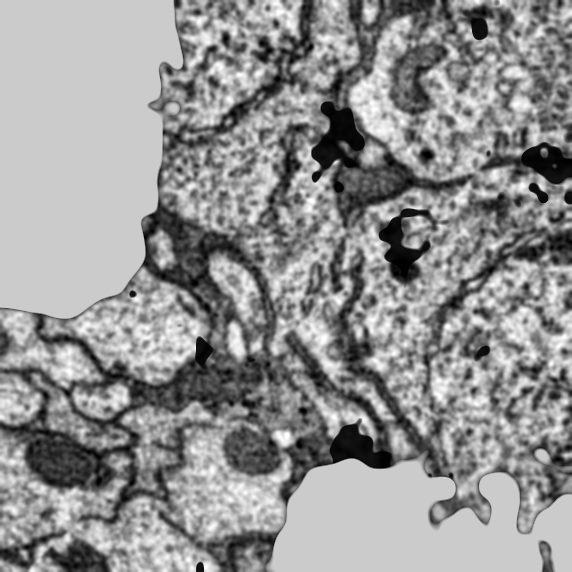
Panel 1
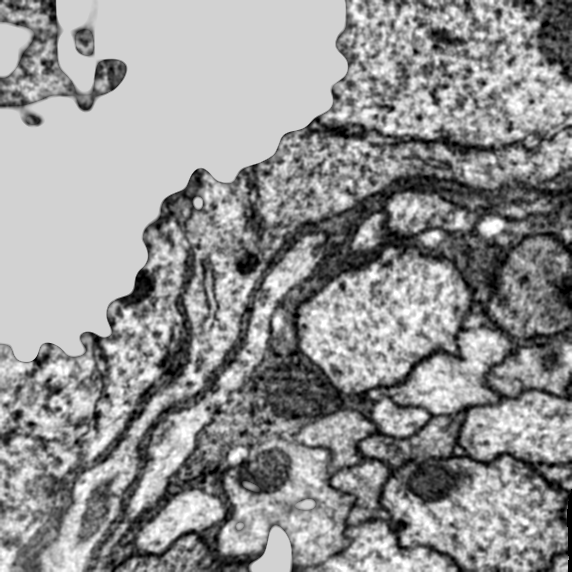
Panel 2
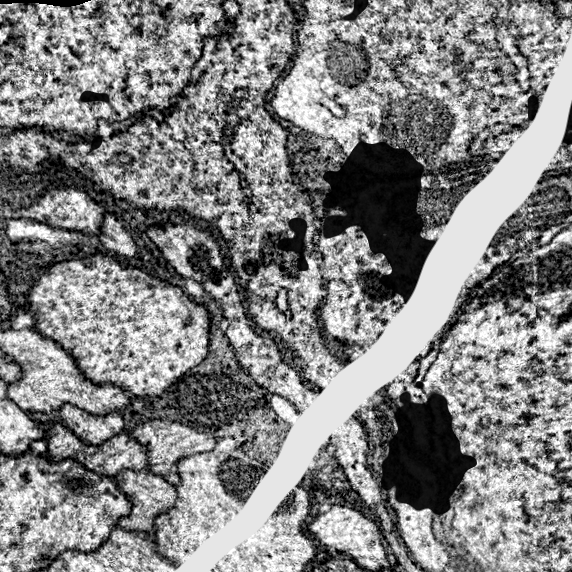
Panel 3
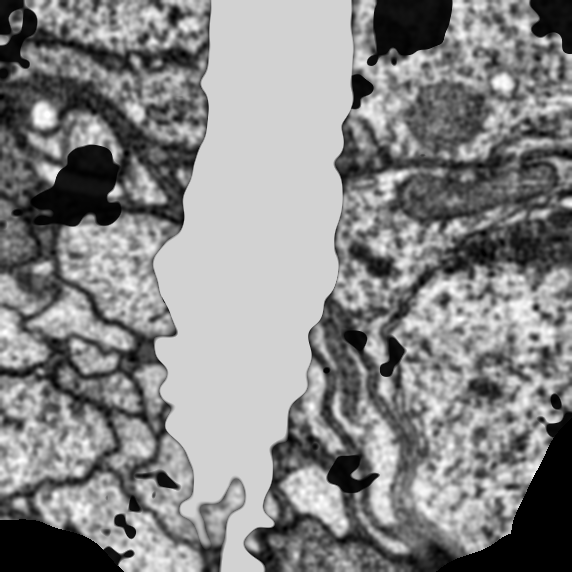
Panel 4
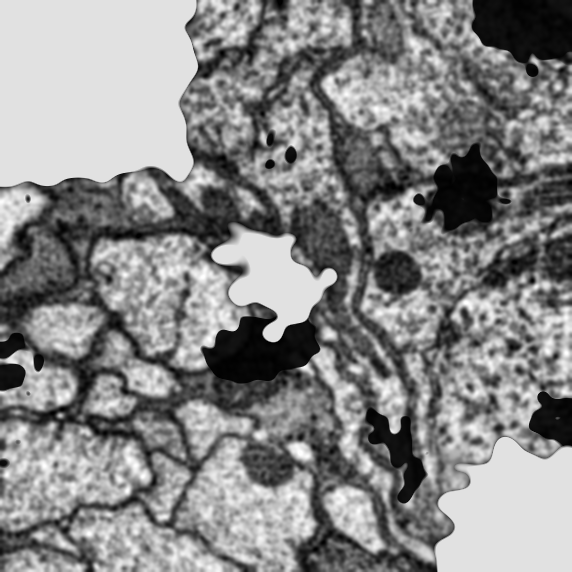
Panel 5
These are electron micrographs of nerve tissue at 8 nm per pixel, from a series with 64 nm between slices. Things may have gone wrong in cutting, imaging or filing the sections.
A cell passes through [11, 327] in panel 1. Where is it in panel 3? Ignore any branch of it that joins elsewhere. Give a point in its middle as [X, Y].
[50, 380]

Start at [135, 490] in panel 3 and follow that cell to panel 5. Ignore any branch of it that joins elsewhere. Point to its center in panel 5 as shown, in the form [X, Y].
[172, 477]

